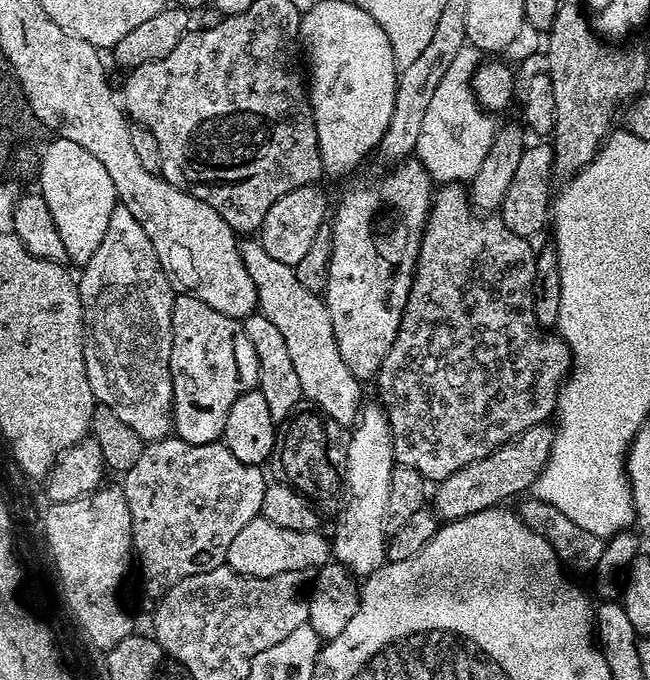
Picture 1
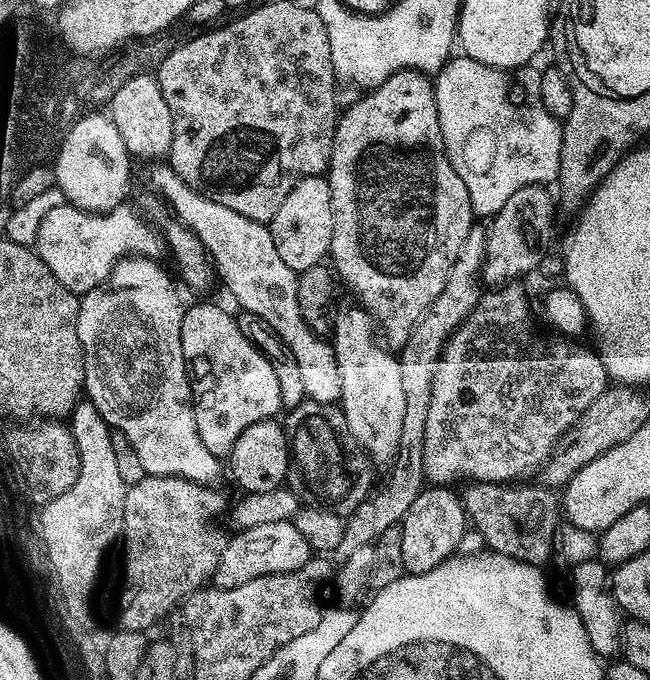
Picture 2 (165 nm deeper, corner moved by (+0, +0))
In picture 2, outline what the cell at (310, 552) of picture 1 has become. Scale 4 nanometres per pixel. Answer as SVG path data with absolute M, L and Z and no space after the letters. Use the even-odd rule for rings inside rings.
M291 520L245 528L237 531L236 534L237 536L233 540L231 537L225 543L222 558L218 558L216 572L212 575L211 583L217 588L233 588L234 586L242 586L242 582L254 582L254 578L293 572L306 566L306 562L312 559L314 555L311 546L306 542L306 538L302 538L302 534L298 534L298 530L293 526Z

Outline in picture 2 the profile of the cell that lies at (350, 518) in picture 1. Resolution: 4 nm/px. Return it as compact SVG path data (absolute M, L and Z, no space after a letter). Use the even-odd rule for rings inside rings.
M351 307L345 312L336 312L330 328L330 343L342 378L339 403L344 409L350 434L354 434L356 441L364 447L368 459L373 465L388 466L399 452L402 418L406 415L400 361L387 347L382 346L372 318L362 308Z

